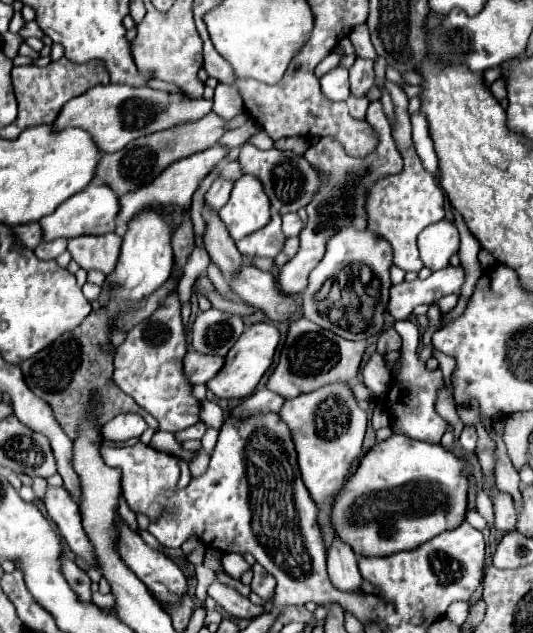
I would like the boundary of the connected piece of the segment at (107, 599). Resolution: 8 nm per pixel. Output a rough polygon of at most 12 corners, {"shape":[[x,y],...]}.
{"shape":[[92,594],[92,602],[102,608],[110,610],[114,604],[112,594]]}

